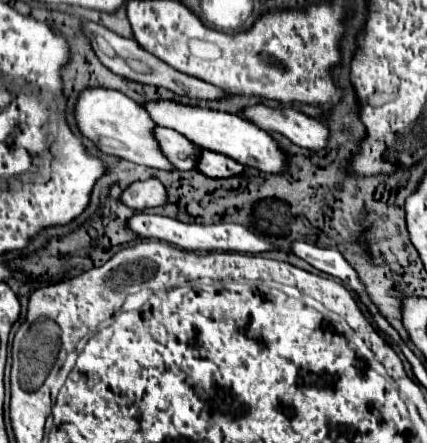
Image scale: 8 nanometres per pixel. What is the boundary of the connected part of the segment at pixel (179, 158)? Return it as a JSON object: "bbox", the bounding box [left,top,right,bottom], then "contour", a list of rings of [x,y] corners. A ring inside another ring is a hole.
{"bbox":[153,126,197,170],"contour":[[[155,126],[153,134],[155,134],[155,140],[157,140],[161,152],[167,156],[167,160],[175,168],[179,168],[179,170],[193,170],[195,168],[197,146],[193,142],[183,138],[183,134],[169,130],[169,128],[161,128],[161,126]]]}

